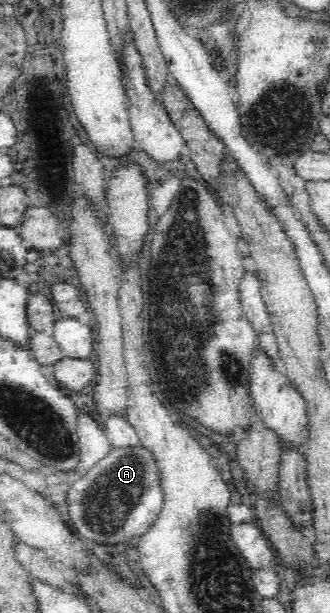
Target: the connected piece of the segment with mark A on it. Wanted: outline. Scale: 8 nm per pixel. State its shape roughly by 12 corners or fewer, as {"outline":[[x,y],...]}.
{"outline":[[145,445],[111,448],[71,482],[69,525],[99,544],[151,530],[165,504]]}

